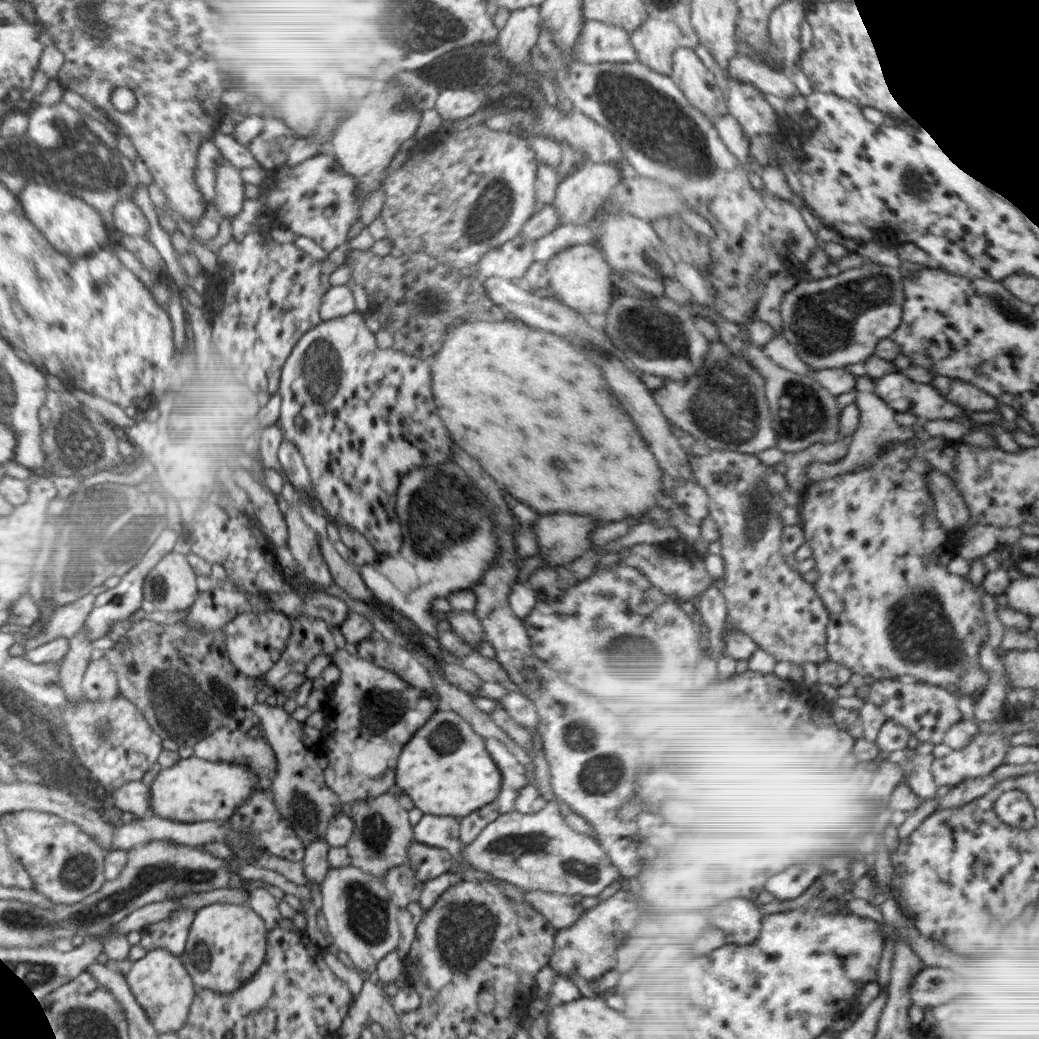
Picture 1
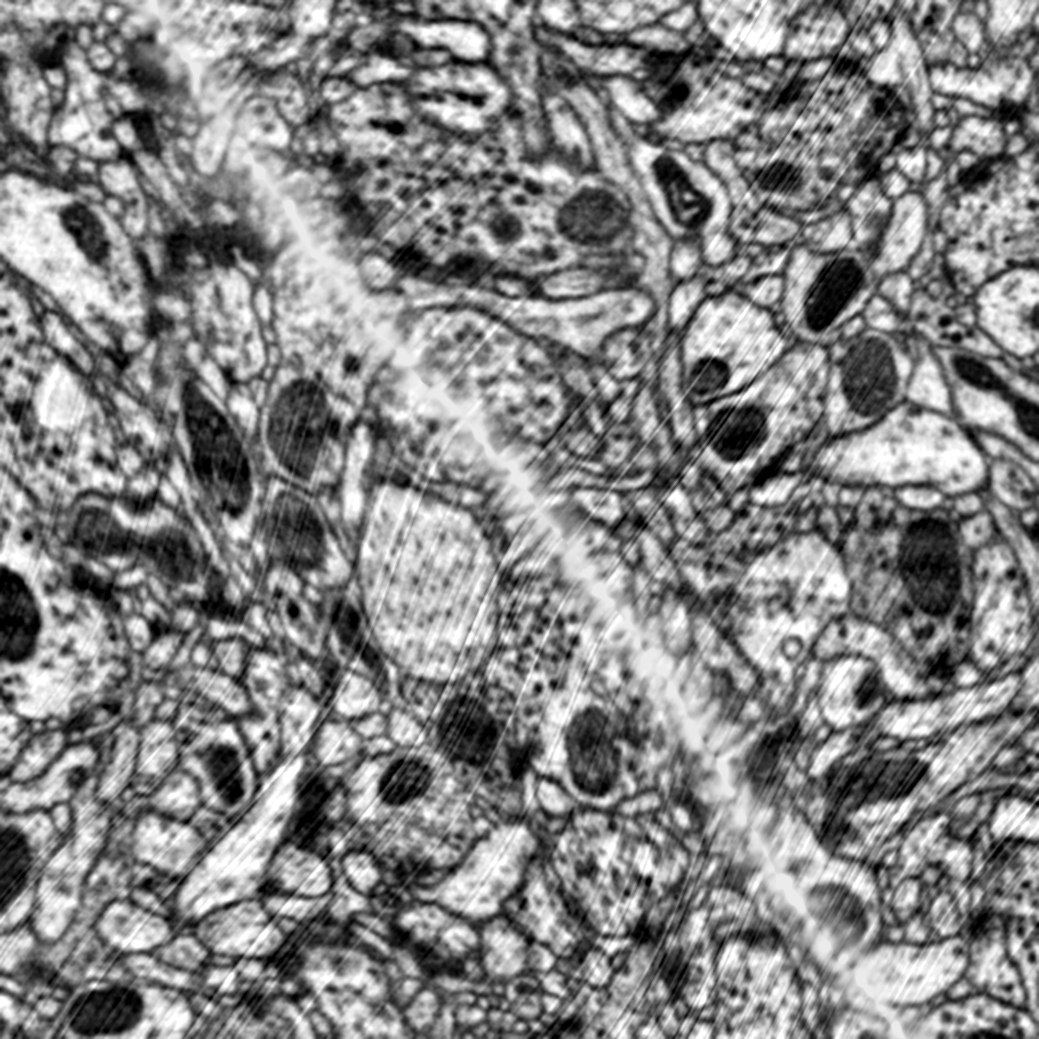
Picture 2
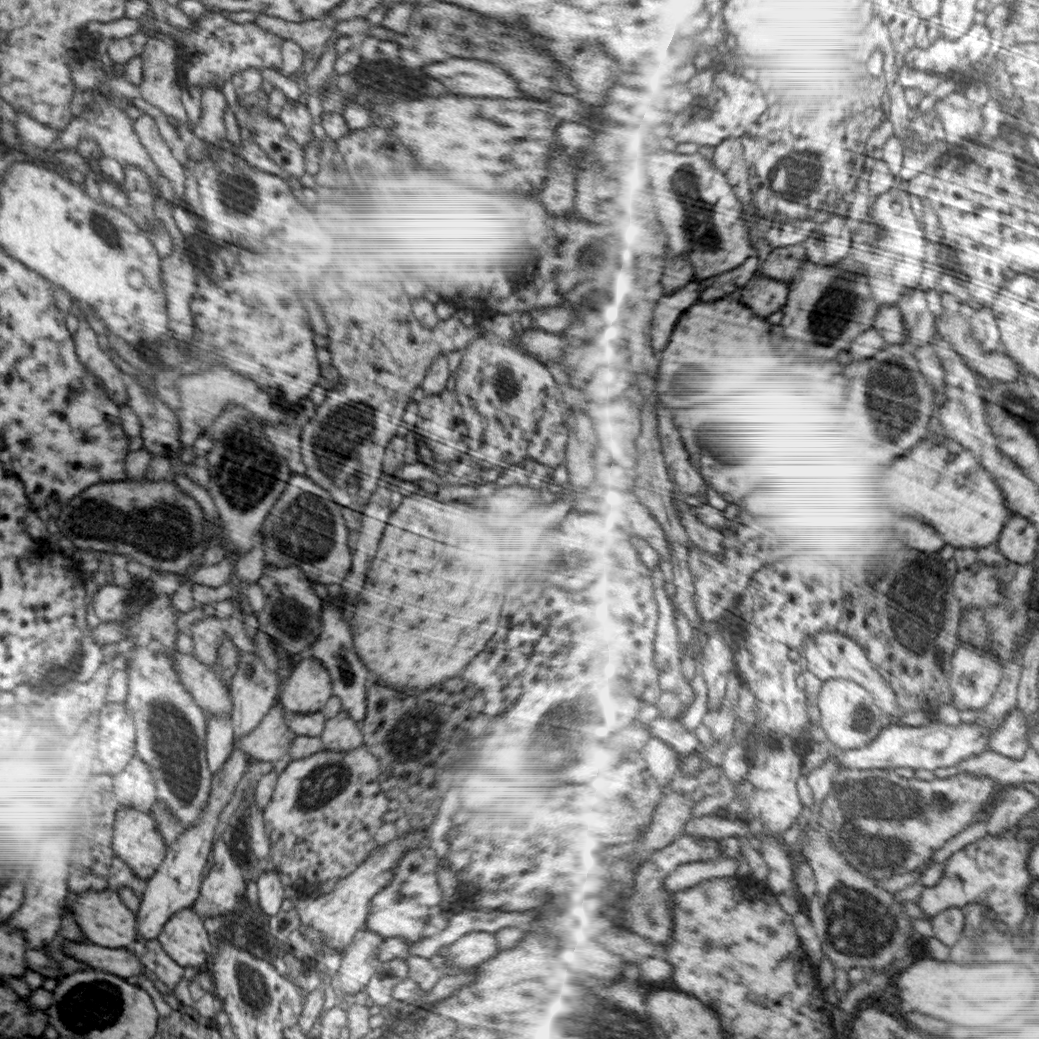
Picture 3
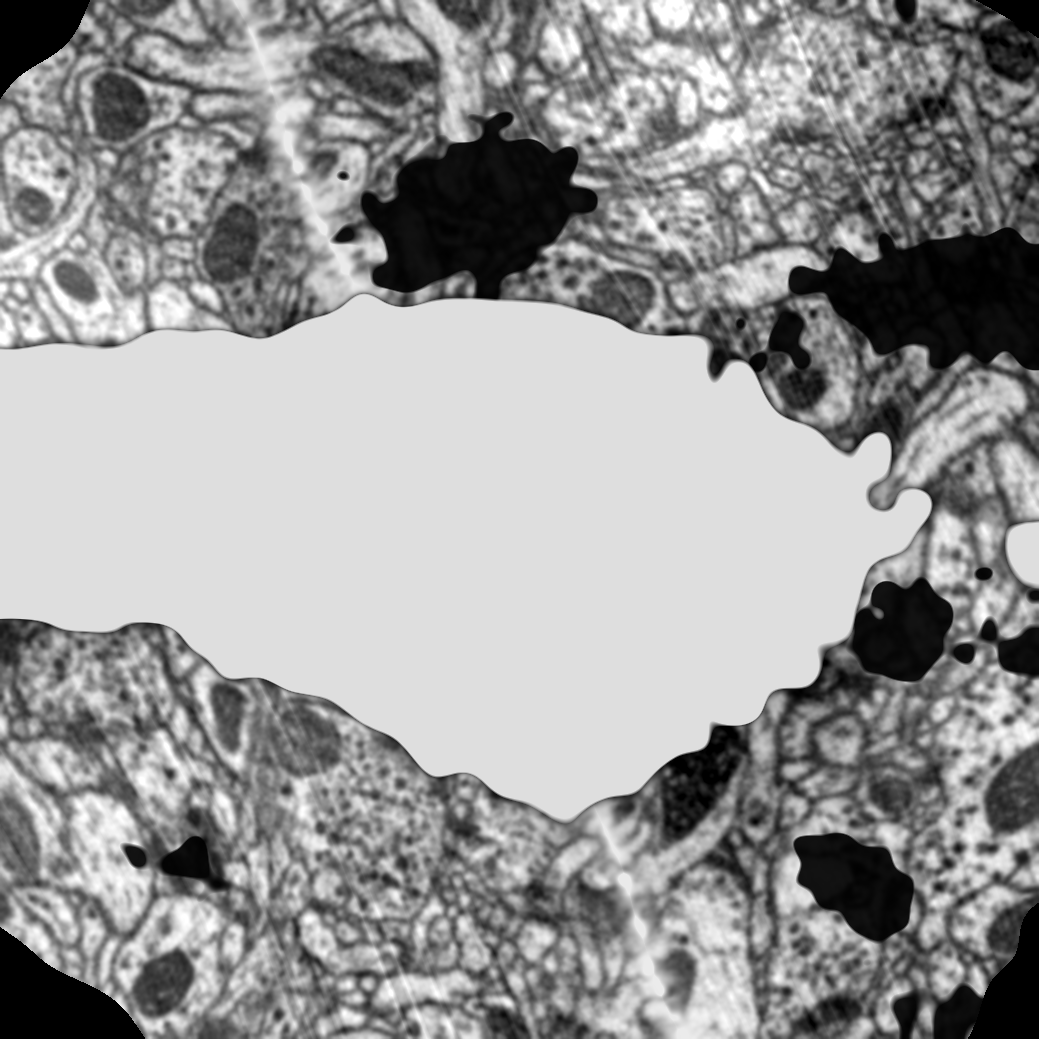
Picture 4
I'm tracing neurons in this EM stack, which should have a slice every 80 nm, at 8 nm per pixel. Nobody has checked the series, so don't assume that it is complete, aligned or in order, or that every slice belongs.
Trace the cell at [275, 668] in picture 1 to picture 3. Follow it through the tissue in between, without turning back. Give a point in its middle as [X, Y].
[717, 582]

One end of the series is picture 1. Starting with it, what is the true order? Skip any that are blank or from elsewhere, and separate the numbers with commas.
1, 3, 2, 4

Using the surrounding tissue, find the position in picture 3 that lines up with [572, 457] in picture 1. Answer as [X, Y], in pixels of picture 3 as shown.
[435, 569]

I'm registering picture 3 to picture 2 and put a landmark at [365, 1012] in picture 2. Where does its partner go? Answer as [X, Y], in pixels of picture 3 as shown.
[265, 1031]

